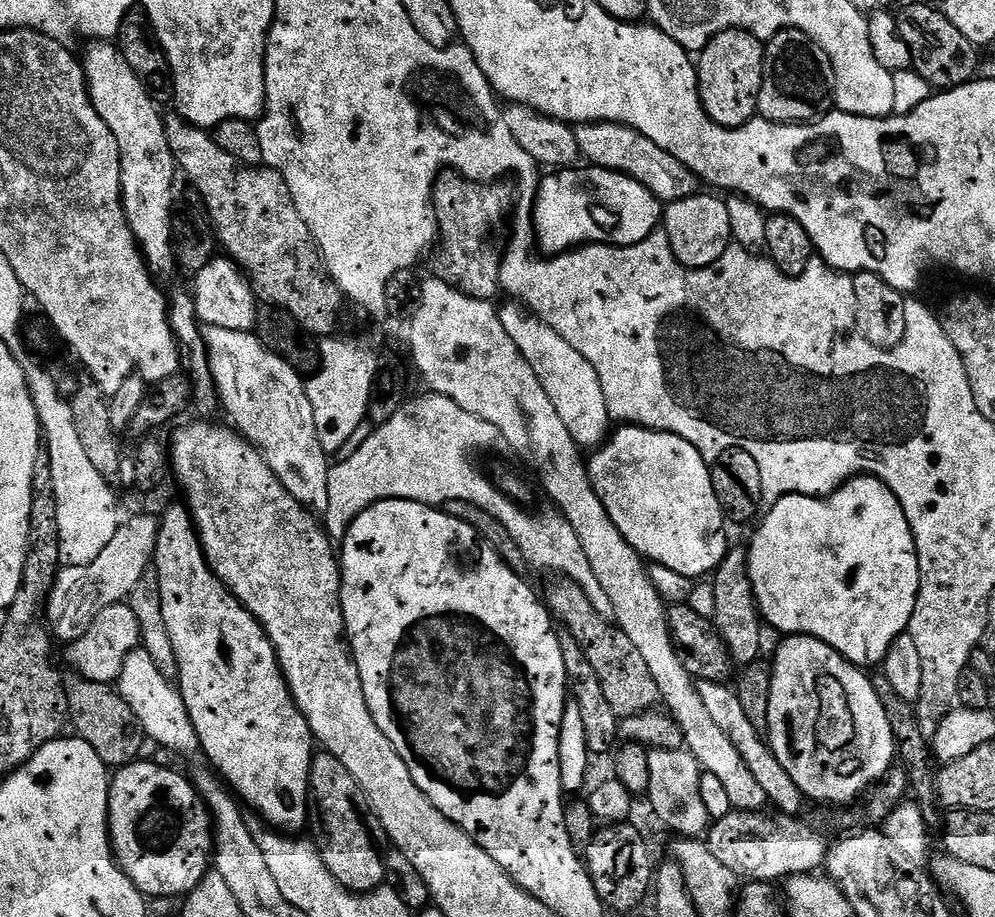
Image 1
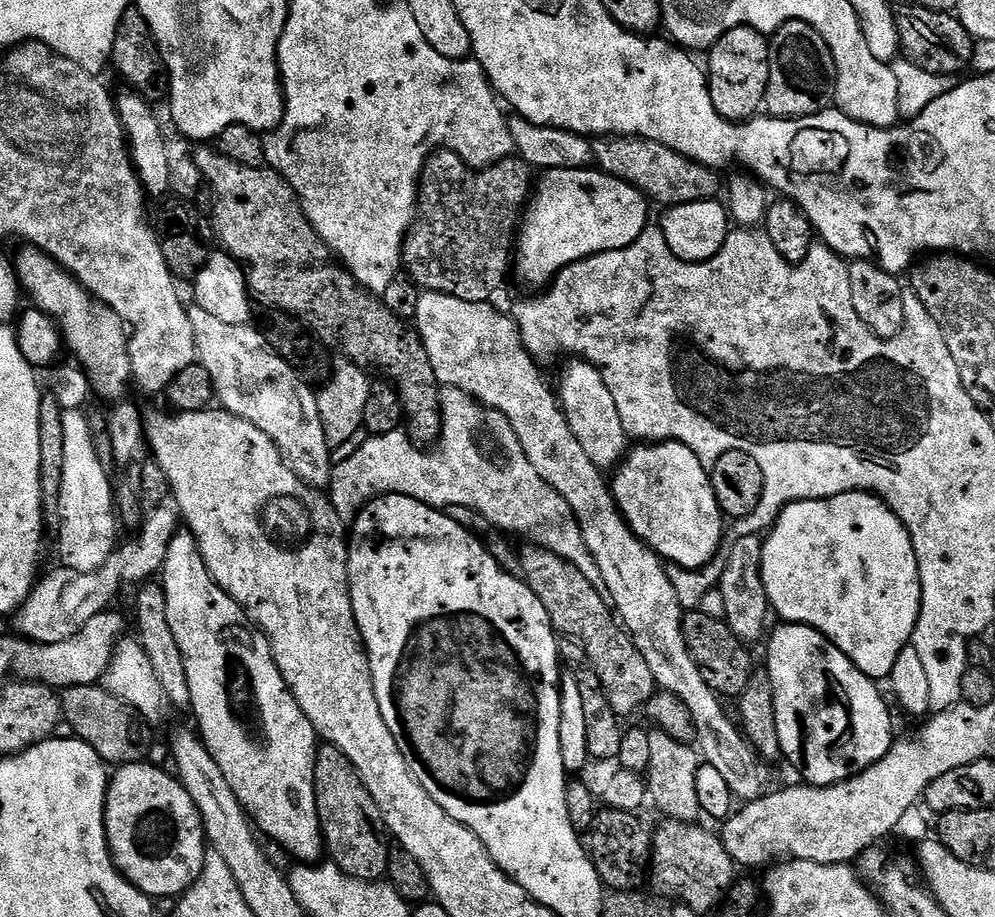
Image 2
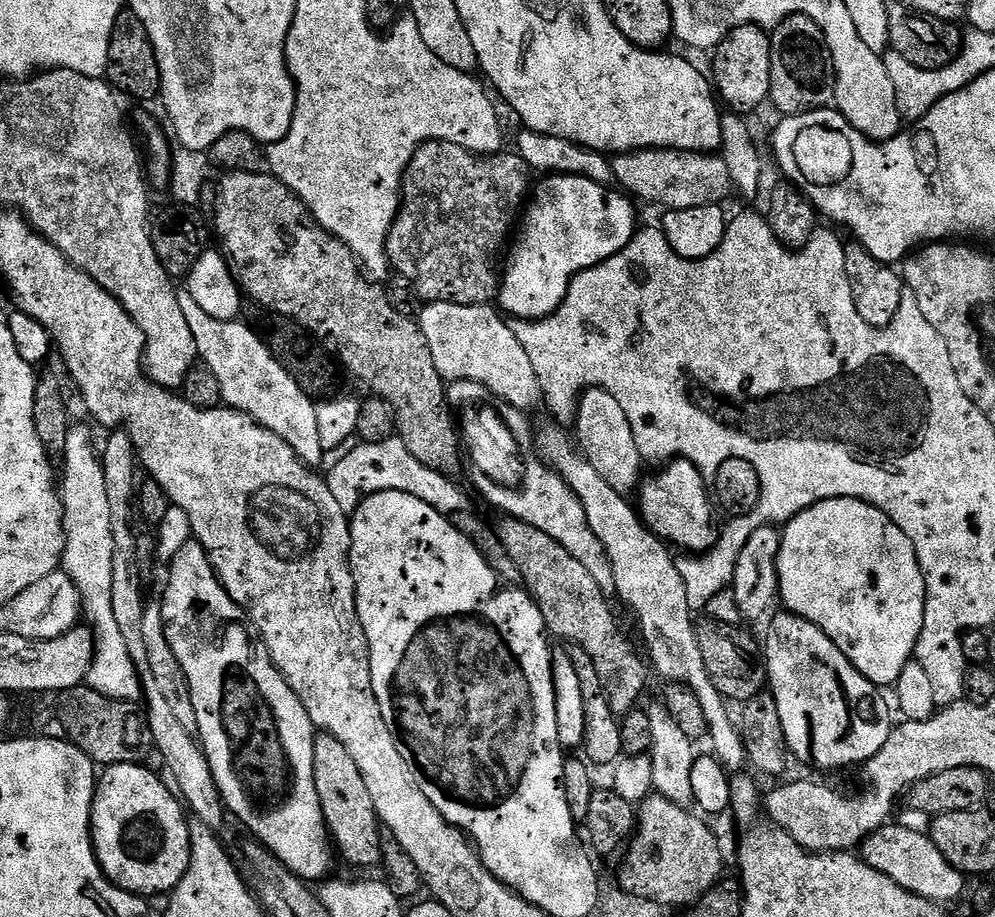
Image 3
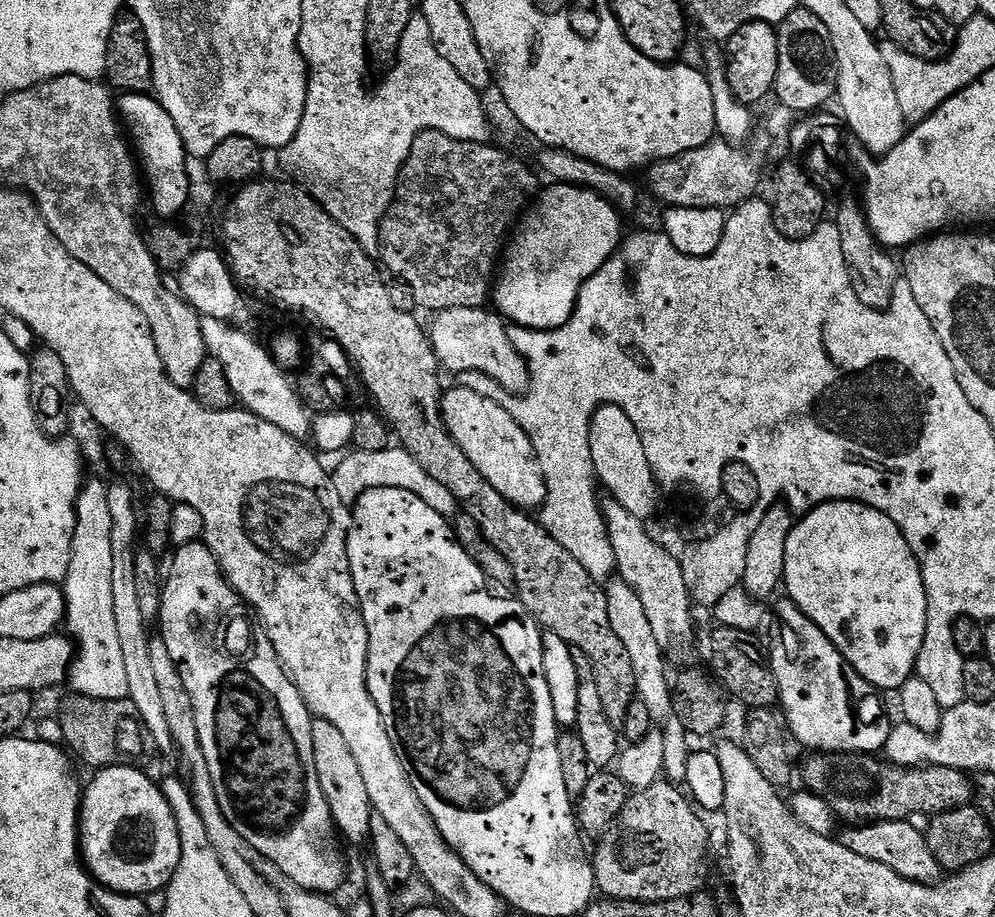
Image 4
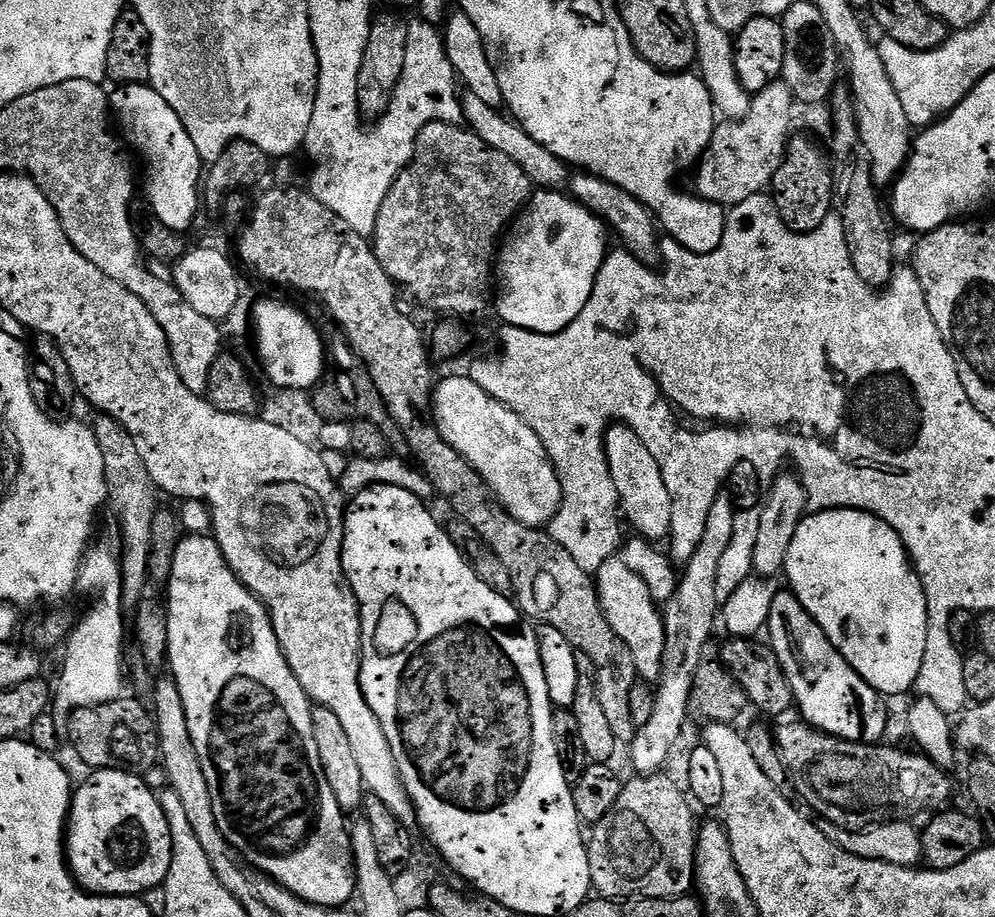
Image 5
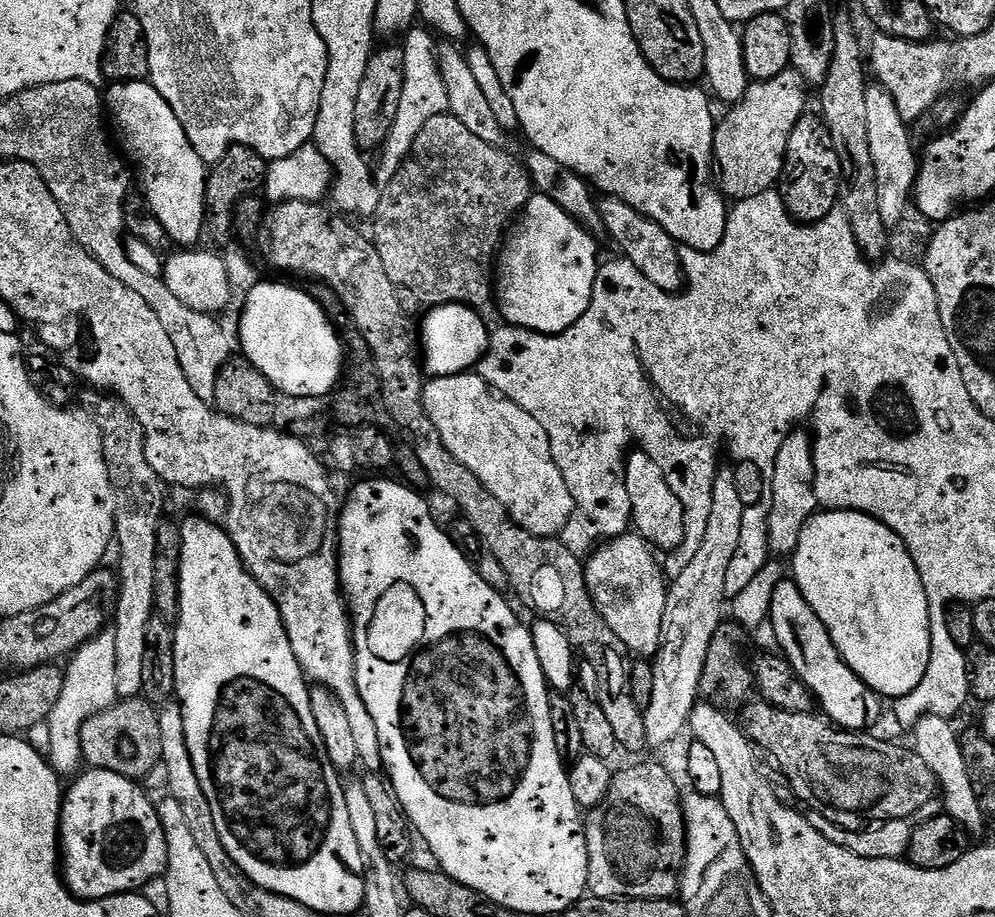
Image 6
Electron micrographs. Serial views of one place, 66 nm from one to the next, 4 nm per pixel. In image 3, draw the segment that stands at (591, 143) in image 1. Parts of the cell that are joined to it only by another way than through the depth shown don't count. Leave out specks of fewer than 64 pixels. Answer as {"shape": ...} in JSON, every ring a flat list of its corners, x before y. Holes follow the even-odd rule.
{"shape":[[641,148,638,152,622,152,613,155,610,161,616,175,615,183,625,193,631,194,637,201,645,200,648,204,657,204,658,207,664,208,663,210,668,212,716,206,724,202,720,200,726,199,728,192,733,191,732,179,728,173,726,162,716,154,679,152,673,148]]}

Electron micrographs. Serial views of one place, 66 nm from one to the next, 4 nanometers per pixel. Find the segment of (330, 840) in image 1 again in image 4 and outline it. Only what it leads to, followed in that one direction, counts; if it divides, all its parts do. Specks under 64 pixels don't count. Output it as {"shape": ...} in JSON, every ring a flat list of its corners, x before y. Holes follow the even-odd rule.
{"shape":[[313,719,310,739,314,741,314,770,318,770,318,786,322,786,322,794,326,794,326,802,330,806,337,833,347,843,349,840,352,844,367,845,371,834,372,803,370,794,366,794,362,769,354,754,350,754,346,737,331,722]]}

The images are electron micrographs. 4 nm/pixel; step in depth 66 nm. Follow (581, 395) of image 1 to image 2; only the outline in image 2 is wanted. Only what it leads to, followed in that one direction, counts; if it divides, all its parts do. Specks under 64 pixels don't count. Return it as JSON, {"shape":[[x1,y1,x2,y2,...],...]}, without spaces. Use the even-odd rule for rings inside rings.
{"shape":[[572,362,560,376,558,406,564,411,570,430,574,430,574,438,578,438,590,462,602,470,615,469,626,455,630,433,622,426,618,406,614,406,614,394,610,394,606,382,602,382,602,374,590,364]]}

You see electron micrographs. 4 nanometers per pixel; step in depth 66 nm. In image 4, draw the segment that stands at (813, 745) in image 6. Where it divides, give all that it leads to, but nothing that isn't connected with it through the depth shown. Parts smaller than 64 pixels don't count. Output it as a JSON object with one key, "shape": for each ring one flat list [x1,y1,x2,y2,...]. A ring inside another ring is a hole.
{"shape":[[812,754,809,757,804,764,803,787,815,796,821,796,831,806,832,815,841,821,908,820,910,814,934,817,955,808,967,808,973,803,973,781,969,773,953,768,900,768,876,754]]}

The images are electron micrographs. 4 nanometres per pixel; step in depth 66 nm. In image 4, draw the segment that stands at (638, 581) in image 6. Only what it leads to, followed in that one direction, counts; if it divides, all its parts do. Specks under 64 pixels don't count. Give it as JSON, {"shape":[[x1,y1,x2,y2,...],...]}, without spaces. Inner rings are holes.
{"shape":[[619,578,610,580,606,584,610,626,614,626,614,634,618,634,618,639,622,641,622,646,626,646,626,654,630,654,630,666,634,666,634,682,636,683,637,697,642,702,646,702,646,706,650,710,650,718,653,722,657,725,664,724,660,725,662,726,664,745,666,746,663,775,669,781,682,782,686,778,686,762,690,755,690,747,688,748,690,736,685,729,684,723,674,714,674,688,670,683,670,676,668,680,668,664,664,661,666,650,662,646,658,646,658,638,654,636,654,629,650,626,649,619,646,618,646,609,642,607,642,598,638,598,636,591,625,580]]}

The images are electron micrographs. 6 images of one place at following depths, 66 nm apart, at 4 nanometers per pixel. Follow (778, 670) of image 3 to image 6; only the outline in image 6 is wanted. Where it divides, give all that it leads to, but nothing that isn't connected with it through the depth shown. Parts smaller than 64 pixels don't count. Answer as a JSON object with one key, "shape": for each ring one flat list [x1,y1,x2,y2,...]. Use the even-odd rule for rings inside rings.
{"shape":[[786,578,782,582,778,582,777,588,774,589,774,602,770,602,768,620,770,625,772,624,772,632,776,635,777,642,780,643,779,651,784,659,790,662,790,666,796,671,797,678,812,691,819,711,836,727,845,728,848,732,868,732,875,729,872,727,880,720,881,697,876,695,874,689,868,688,866,682,862,682,862,678,858,678,858,674,854,674,854,670,850,670,850,666,844,661,842,654,838,654,822,618,818,618,818,614,814,614,810,602,806,602,795,579]]}

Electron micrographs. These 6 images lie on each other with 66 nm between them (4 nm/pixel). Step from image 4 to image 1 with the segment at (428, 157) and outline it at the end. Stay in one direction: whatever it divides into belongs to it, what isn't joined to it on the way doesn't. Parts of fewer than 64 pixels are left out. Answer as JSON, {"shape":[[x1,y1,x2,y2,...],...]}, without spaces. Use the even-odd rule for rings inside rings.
{"shape":[[451,170,441,171,432,187,432,204,436,207,436,226,438,229,438,247,436,257,432,260,435,279,454,286,467,296,479,300,492,300,500,287,500,257,502,248,496,245,496,232,505,231,506,221,514,207,514,188,508,182,476,184]]}

